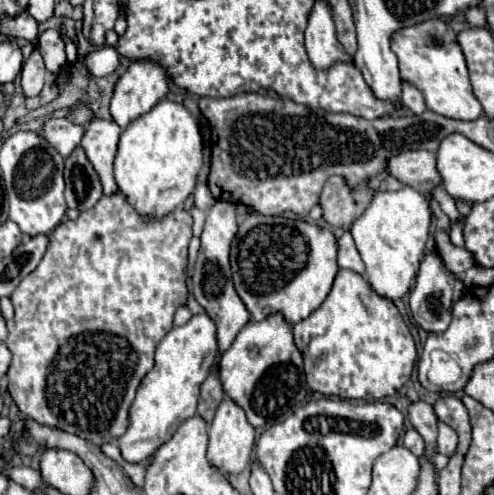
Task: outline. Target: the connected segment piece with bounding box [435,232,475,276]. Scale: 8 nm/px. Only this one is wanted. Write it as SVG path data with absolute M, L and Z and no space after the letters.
M435 232L435 252L439 254L445 268L449 268L449 272L453 272L455 276L465 274L475 264L473 254L467 252L465 248L455 248L449 242L447 232Z

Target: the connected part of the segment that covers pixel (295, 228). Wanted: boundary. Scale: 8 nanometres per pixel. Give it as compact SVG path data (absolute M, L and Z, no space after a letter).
M251 212L237 230L231 248L233 284L253 320L283 312L289 324L297 324L317 310L327 298L337 274L337 238L331 230L305 220L263 216Z

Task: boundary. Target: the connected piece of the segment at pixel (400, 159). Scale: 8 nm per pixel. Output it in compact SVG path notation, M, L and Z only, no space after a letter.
M409 150L389 160L387 172L393 174L399 182L431 194L441 186L441 176L437 172L437 156L429 150Z

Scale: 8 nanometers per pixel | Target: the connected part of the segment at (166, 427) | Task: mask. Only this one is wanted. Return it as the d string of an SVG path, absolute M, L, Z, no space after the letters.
M207 314L193 316L185 326L173 328L157 346L155 366L141 380L129 408L129 428L117 438L121 456L127 462L143 462L165 444L175 430L197 412L199 386L207 378L217 356L215 324Z

